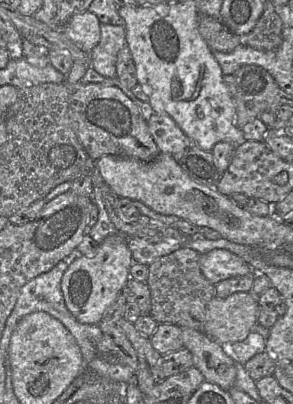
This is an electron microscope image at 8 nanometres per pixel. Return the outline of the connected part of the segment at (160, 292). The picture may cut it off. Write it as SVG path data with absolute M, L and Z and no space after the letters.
M188 247L156 259L148 266L147 286L151 294L149 315L159 323L175 324L204 332L206 308L215 296L215 285L202 274L201 254Z

